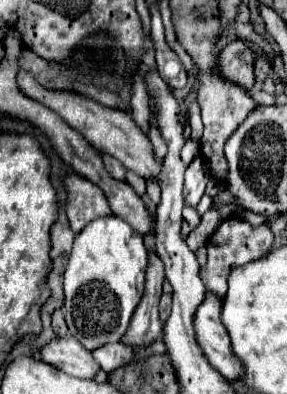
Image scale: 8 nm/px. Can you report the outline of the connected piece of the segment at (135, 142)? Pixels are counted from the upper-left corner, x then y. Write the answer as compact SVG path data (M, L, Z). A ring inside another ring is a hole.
M20 69L18 71L18 87L22 89L22 93L42 105L46 105L48 109L52 109L54 113L58 113L72 129L80 131L84 135L84 139L96 147L100 153L108 153L112 157L116 157L126 169L134 171L136 175L140 175L144 181L156 181L160 183L160 167L162 163L156 161L154 157L154 147L150 143L150 139L146 137L146 133L134 123L132 115L118 111L118 109L110 109L104 107L100 103L96 103L94 99L82 97L82 95L74 95L74 93L62 93L62 91L48 91L44 87L40 87L36 83L36 79L32 77L32 73Z

